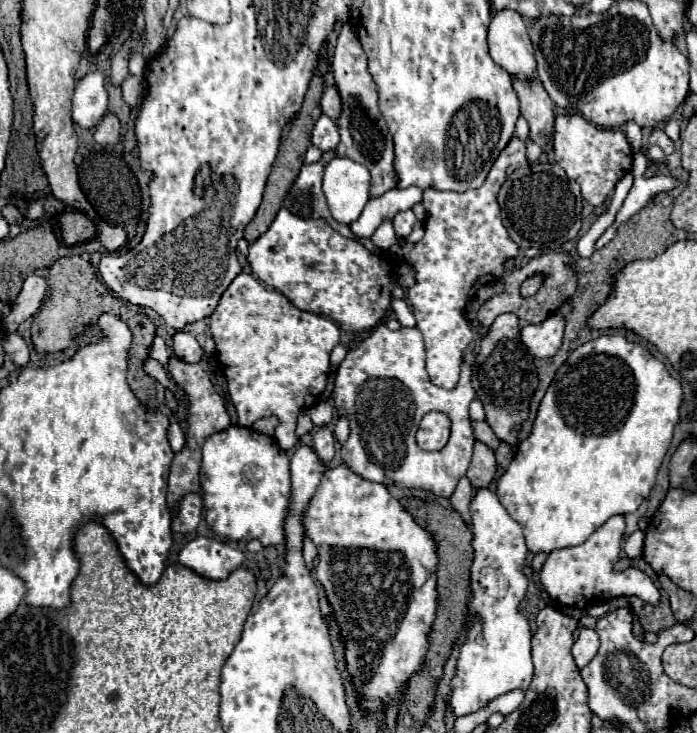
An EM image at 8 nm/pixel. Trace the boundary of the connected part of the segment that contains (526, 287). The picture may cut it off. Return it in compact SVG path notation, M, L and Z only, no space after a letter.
M534 274L534 276L530 276L530 278L522 284L520 294L522 294L522 296L532 296L532 294L536 294L536 292L540 290L542 284L544 284L544 276L542 276L542 274Z

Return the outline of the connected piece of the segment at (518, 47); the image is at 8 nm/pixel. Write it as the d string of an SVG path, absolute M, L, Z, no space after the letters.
M506 8L494 14L488 30L488 46L492 60L510 76L520 80L532 80L536 76L536 58L528 26L516 10Z

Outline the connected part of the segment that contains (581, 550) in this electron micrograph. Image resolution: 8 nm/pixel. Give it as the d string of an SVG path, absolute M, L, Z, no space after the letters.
M618 514L608 518L586 542L572 548L550 552L540 570L540 582L550 594L550 598L572 608L590 608L616 596L638 596L648 604L654 606L660 604L660 590L644 572L640 570L624 570L624 574L612 572L612 566L620 560L620 548L622 548L620 544L624 528L626 528L624 516Z

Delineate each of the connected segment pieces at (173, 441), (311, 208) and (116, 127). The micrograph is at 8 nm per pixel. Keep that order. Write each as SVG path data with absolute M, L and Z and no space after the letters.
M172 422L168 426L168 440L170 440L170 446L172 446L174 452L182 450L182 446L184 446L184 432L182 432L178 422Z
M320 162L304 164L296 182L284 198L284 208L300 218L324 218L336 232L344 234L346 238L356 238L346 224L332 218L322 192L322 174L324 166Z
M108 113L96 126L94 139L102 146L114 145L120 138L121 124L118 117Z

